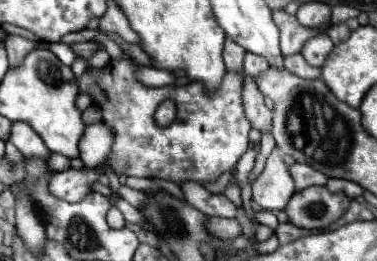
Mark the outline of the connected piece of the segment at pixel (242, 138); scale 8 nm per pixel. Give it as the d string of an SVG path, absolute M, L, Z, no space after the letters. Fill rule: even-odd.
M127 53L111 61L105 67L89 67L81 77L77 77L79 93L85 93L93 99L93 105L101 113L101 123L107 125L107 129L113 135L113 147L107 155L107 163L113 167L117 175L127 177L157 177L165 181L173 181L175 185L181 185L185 181L195 183L211 183L219 175L233 171L241 155L249 149L249 119L245 117L243 101L241 101L241 89L243 89L243 73L225 73L221 81L221 89L217 93L205 93L205 85L187 83L187 85L167 85L167 87L147 87L137 79L137 61L131 59ZM171 99L177 107L177 117L169 127L159 127L153 119L155 109L161 101Z

